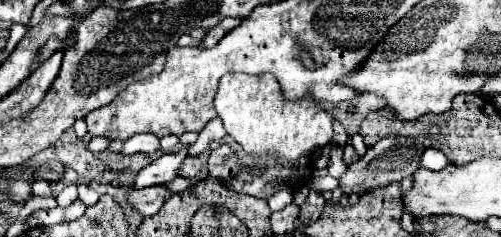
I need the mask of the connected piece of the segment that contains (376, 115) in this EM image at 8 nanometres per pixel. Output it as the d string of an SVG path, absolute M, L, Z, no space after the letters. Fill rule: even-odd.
M382 108L376 112L370 112L362 126L360 126L360 134L364 136L364 142L368 146L372 146L376 140L384 138L384 136L396 136L400 134L400 126L406 126L406 122L398 122L396 114L390 112L390 108Z

